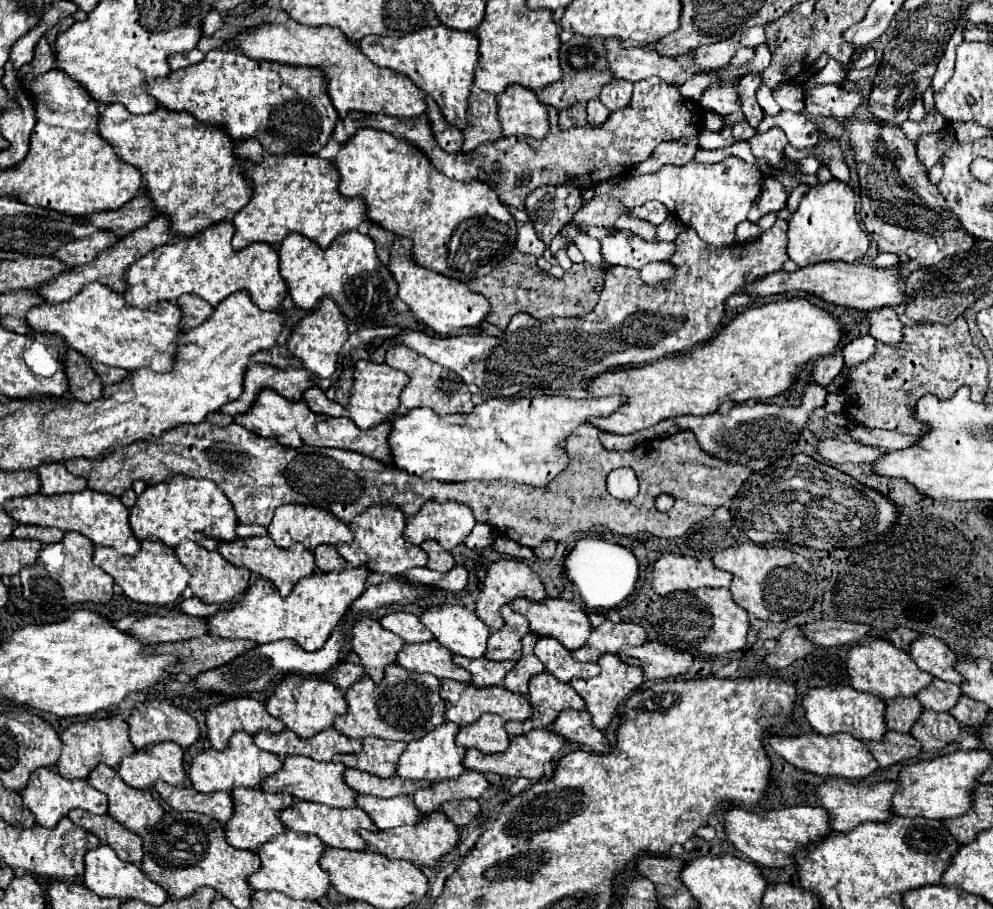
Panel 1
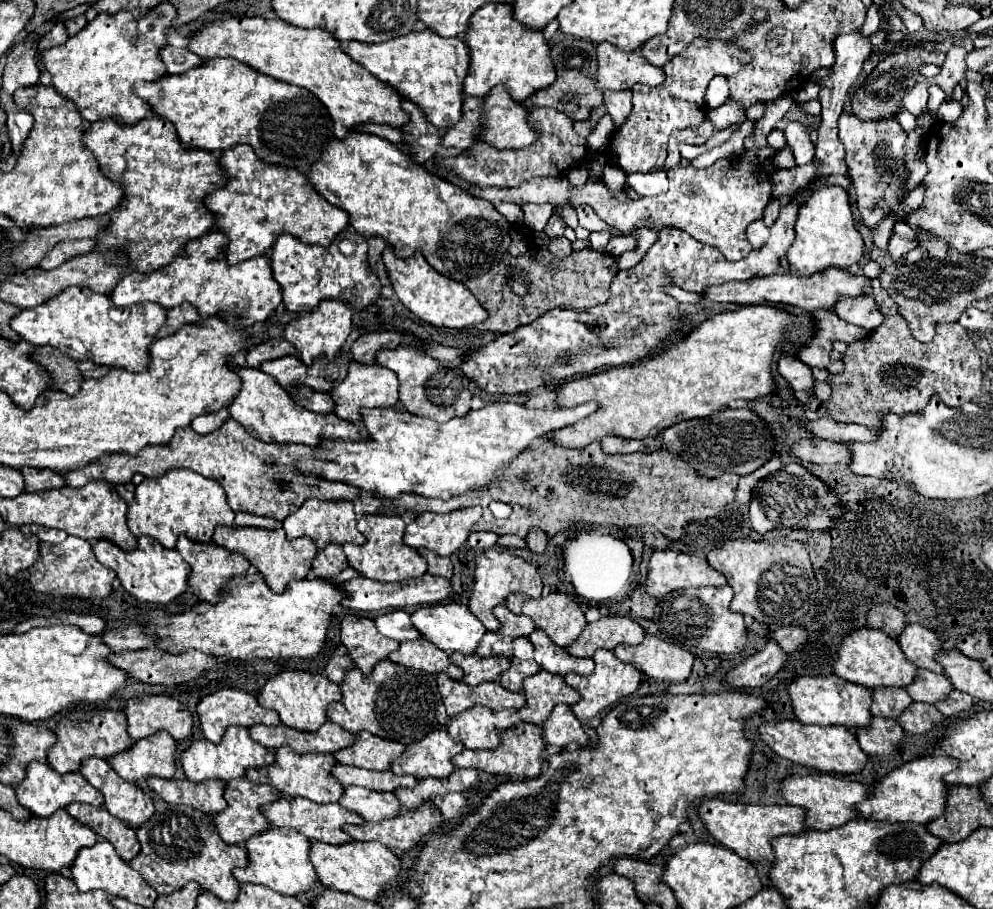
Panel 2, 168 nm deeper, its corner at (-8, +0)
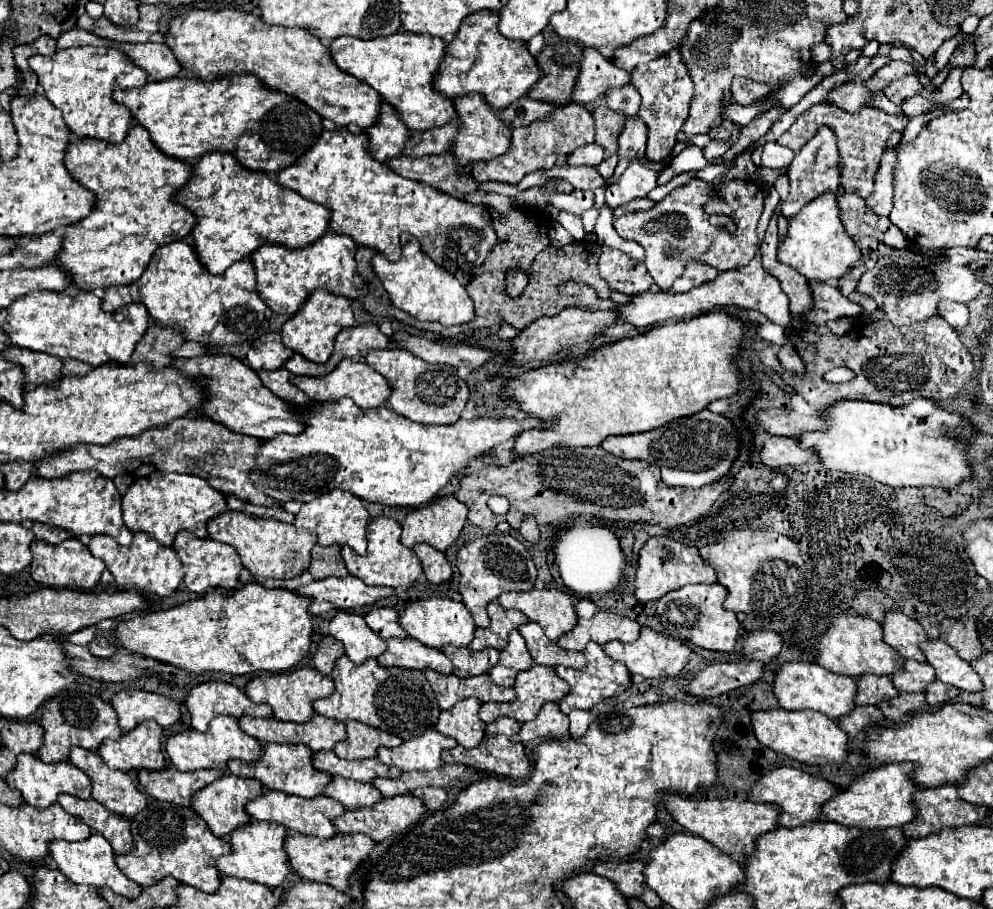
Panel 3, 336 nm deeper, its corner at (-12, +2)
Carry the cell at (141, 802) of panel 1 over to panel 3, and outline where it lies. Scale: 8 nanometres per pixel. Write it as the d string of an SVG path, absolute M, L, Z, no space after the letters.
M72 747L70 761L92 779L92 797L116 815L124 819L134 819L146 807L146 797L132 783L130 775L108 769L100 753Z

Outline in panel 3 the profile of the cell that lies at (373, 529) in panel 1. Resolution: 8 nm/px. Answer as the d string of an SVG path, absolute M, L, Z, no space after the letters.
M378 517L368 525L368 551L366 555L358 555L352 551L352 547L342 547L342 557L346 561L346 567L352 575L360 577L366 585L384 585L384 587L410 587L420 575L422 565L416 553L400 543L402 527L396 519Z

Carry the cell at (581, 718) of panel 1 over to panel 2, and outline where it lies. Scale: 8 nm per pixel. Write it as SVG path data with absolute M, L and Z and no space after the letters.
M556 705L548 719L542 725L544 743L564 747L568 743L576 743L580 747L588 745L588 735L582 731L580 721L572 715L568 705Z

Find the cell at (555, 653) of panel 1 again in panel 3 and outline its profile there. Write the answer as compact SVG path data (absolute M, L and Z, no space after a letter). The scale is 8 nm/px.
M534 621L524 623L524 627L518 627L518 631L526 639L530 655L532 655L534 663L538 663L538 665L546 665L546 667L566 665L566 667L572 667L572 669L584 669L588 665L584 653L566 651L566 649L558 647L558 643L550 641L544 635L544 629Z

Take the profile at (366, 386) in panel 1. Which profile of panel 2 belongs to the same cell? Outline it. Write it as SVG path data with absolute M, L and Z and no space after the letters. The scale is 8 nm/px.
M350 361L348 365L348 375L344 377L344 381L336 387L330 389L330 397L336 405L336 415L340 415L340 419L346 419L346 421L360 421L360 409L362 407L368 407L368 409L374 409L374 407L394 407L398 403L398 377L396 373L392 373L390 369L384 369L380 365L364 365L364 363L356 363L356 361Z

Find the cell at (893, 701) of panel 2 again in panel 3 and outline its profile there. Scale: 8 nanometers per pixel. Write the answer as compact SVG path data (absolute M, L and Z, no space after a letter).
M862 675L858 679L858 705L880 705L882 701L894 699L900 693L896 691L890 677L876 677L876 675Z

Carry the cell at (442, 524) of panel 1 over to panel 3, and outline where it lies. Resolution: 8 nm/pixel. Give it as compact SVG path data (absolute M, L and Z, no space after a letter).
M444 495L430 505L412 509L402 525L402 545L414 547L418 543L432 545L446 551L458 537L468 517L468 505L454 495Z

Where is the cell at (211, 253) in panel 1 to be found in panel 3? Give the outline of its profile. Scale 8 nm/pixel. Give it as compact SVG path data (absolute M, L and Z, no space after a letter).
M188 241L168 243L150 259L148 271L130 285L114 285L106 289L102 299L104 311L116 311L128 303L142 301L150 317L160 325L180 327L184 337L210 347L222 347L250 339L266 317L266 301L256 289L256 269L246 261L238 261L222 275L212 275L198 259L196 249Z

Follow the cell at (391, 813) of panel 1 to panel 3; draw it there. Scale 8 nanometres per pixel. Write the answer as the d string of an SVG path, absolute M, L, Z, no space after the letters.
M332 777L332 783L324 791L324 795L340 801L348 811L360 807L372 807L382 801L382 795L374 785L344 779L344 777Z

